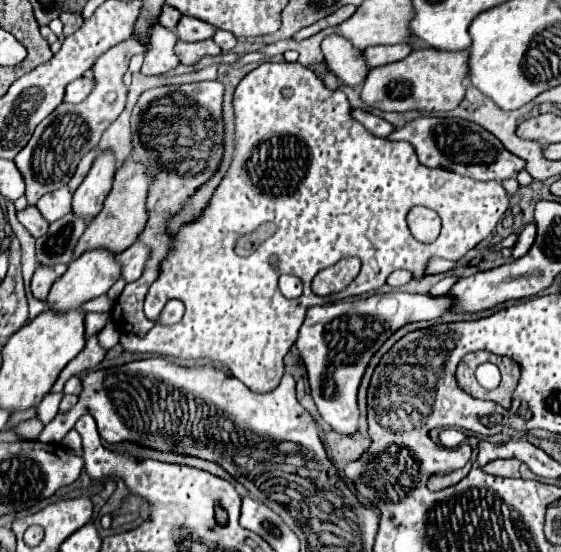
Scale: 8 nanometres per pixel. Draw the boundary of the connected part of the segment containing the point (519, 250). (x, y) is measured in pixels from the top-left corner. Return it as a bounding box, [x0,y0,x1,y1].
[511,223,537,259]

